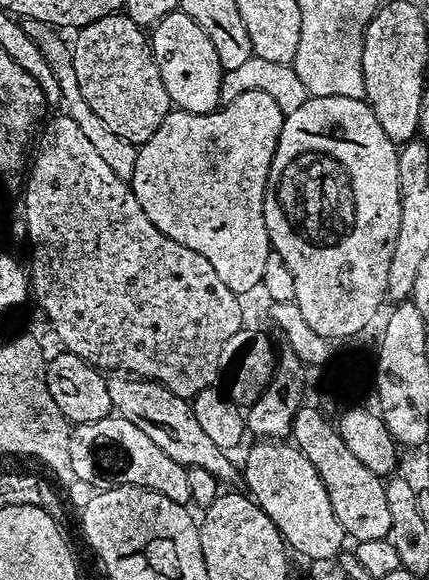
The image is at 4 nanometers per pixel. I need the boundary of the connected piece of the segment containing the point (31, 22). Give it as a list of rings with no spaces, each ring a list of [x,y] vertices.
[[[22,17],[20,22],[23,31],[27,31],[31,43],[35,43],[35,47],[39,47],[43,51],[51,71],[55,71],[55,79],[59,79],[60,104],[65,105],[64,112],[71,119],[75,119],[75,123],[79,123],[83,136],[95,146],[95,151],[99,151],[100,157],[111,167],[111,171],[115,171],[115,175],[119,175],[119,179],[132,182],[138,146],[132,145],[127,139],[119,139],[119,135],[115,135],[115,131],[111,131],[111,127],[107,127],[107,123],[103,123],[103,119],[99,119],[99,115],[95,115],[95,111],[91,111],[91,107],[87,107],[87,99],[83,99],[83,91],[79,91],[79,79],[75,79],[73,46],[70,38],[56,25],[48,25],[39,19]]]

